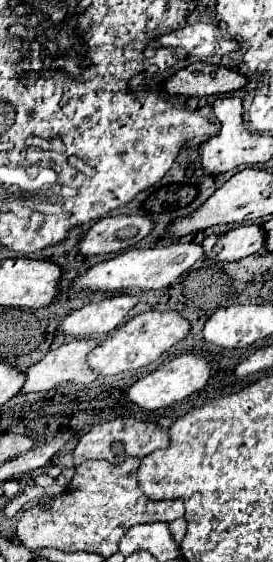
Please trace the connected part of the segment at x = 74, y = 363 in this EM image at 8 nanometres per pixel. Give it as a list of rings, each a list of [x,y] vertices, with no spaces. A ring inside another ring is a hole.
[[[75,340],[49,352],[41,362],[27,368],[27,382],[23,392],[53,390],[67,382],[89,384],[99,374],[87,364],[89,352],[99,346],[99,340]]]

